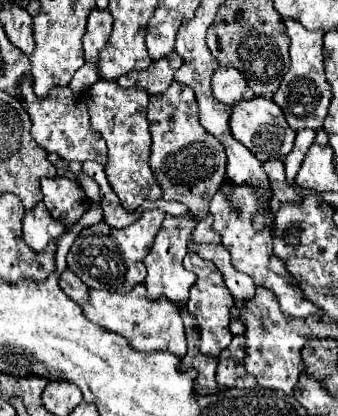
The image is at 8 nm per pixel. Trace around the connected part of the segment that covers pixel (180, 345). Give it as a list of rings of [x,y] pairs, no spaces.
[[[137,285],[137,289],[123,293],[123,295],[91,289],[89,299],[87,299],[87,303],[81,305],[81,309],[89,321],[93,321],[93,323],[97,323],[113,333],[119,333],[137,351],[165,349],[177,357],[185,357],[185,353],[187,353],[183,321],[181,321],[177,307],[165,299],[149,303],[145,297],[145,285]]]

